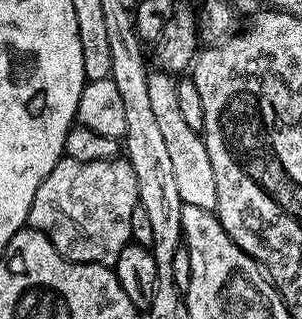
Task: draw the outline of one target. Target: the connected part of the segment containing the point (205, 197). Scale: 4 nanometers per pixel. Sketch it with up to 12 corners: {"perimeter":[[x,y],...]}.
{"perimeter":[[147,73],[180,196],[213,203],[206,139],[180,112],[178,78]]}

